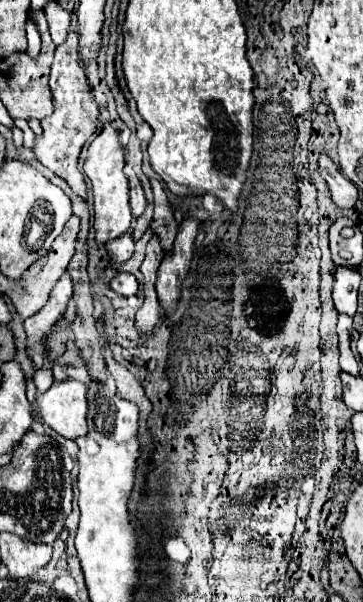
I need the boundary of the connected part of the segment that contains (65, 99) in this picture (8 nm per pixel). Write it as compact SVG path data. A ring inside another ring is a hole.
M70 31L66 41L58 45L58 51L54 55L52 63L52 73L50 73L50 89L54 95L54 113L48 119L42 119L42 129L44 133L34 137L34 155L36 159L52 169L56 175L68 181L68 185L86 199L86 185L84 185L84 175L78 171L78 155L82 145L88 141L88 137L94 135L98 127L98 117L100 117L100 103L96 101L94 89L88 83L86 71L82 71L82 61L78 53L78 33Z

